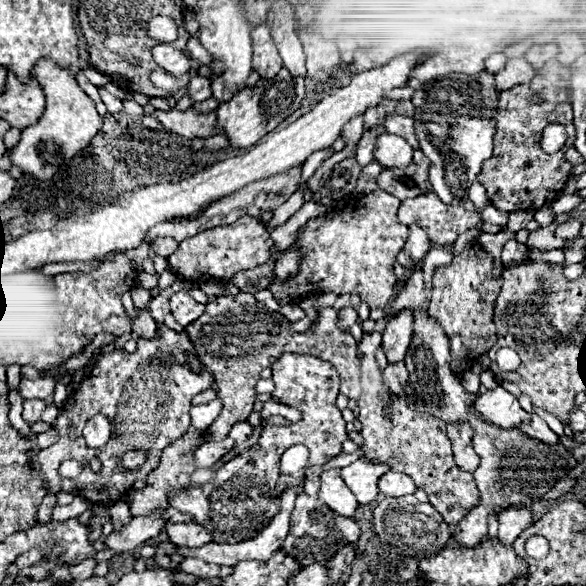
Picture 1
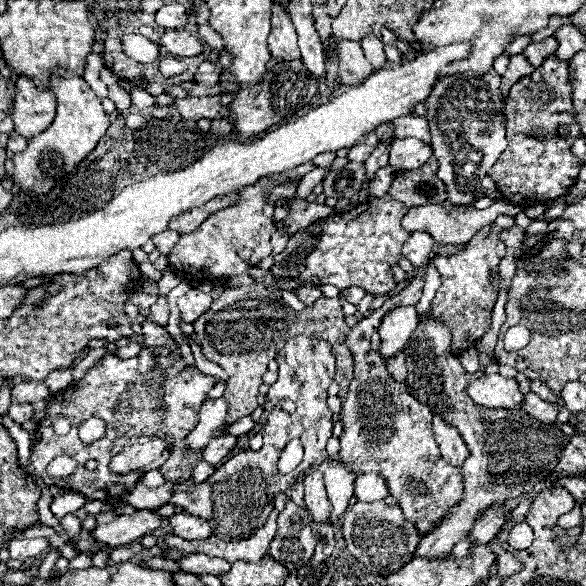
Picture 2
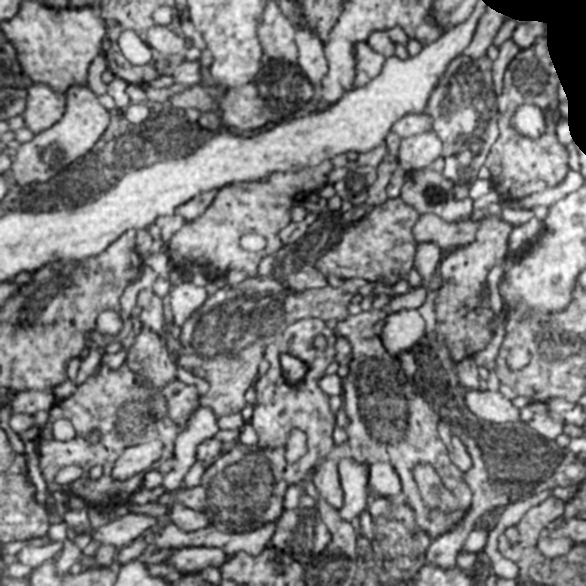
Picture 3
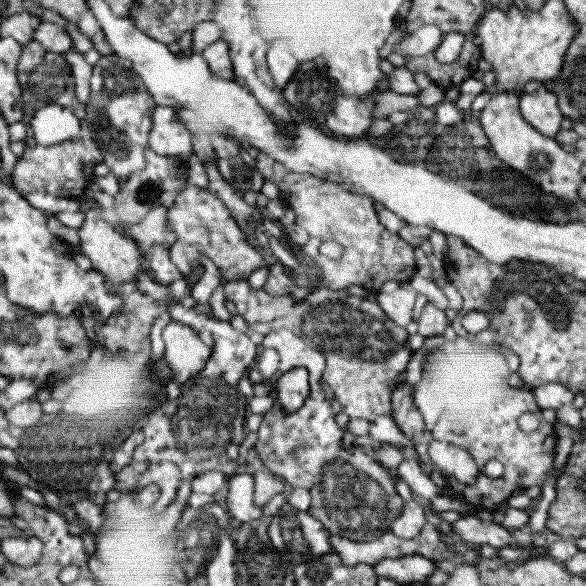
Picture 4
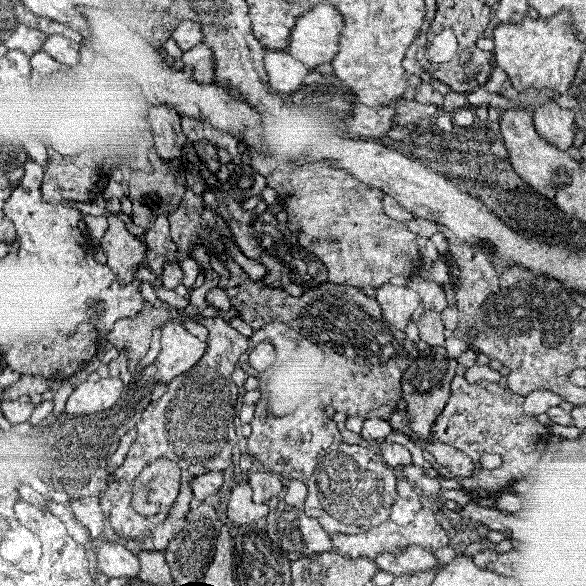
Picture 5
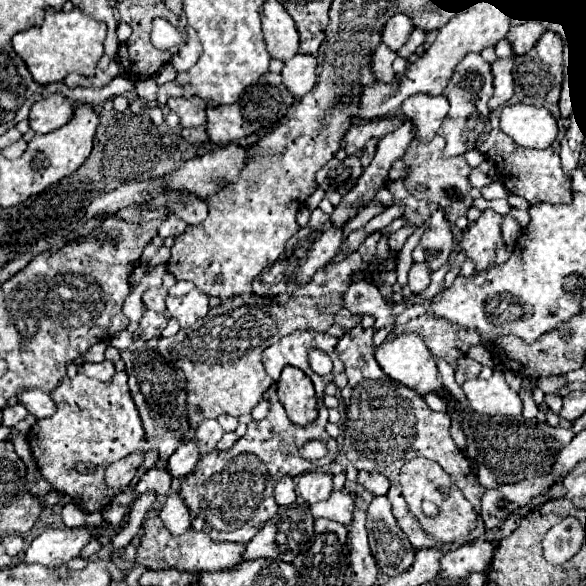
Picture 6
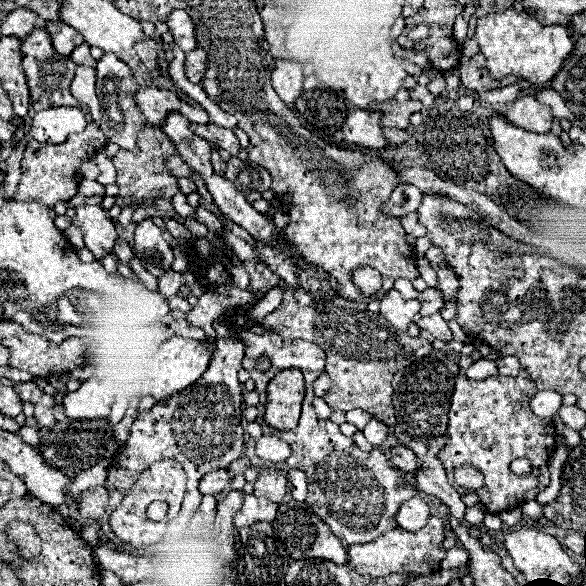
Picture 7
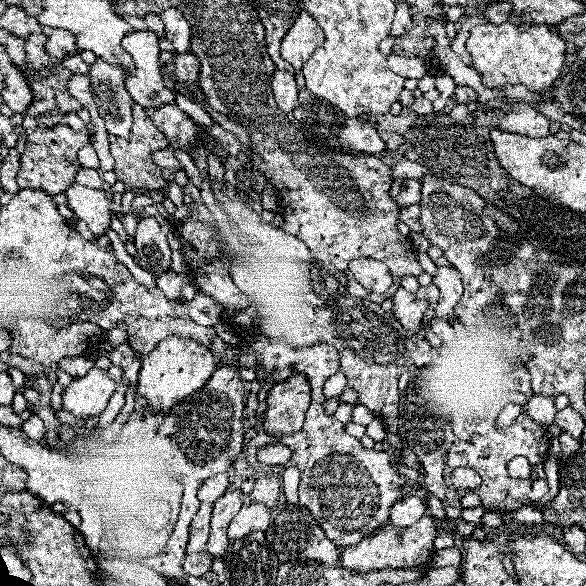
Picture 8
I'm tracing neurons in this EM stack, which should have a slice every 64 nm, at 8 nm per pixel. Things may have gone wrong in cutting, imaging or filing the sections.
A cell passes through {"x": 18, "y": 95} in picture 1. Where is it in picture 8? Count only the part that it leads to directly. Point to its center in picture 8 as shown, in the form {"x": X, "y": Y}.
{"x": 524, "y": 119}

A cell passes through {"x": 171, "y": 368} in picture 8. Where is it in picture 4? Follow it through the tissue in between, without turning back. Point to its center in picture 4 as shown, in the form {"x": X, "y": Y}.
{"x": 186, "y": 355}

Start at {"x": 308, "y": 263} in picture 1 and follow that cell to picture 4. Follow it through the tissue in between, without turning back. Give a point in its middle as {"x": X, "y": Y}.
{"x": 203, "y": 226}

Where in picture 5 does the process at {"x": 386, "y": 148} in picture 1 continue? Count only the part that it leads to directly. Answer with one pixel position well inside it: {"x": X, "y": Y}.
{"x": 165, "y": 124}

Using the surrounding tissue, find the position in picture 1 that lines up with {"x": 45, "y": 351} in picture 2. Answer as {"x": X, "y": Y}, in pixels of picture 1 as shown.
{"x": 54, "y": 345}

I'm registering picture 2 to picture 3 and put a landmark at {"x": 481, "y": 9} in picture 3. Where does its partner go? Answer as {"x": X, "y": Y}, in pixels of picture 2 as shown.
{"x": 486, "y": 24}

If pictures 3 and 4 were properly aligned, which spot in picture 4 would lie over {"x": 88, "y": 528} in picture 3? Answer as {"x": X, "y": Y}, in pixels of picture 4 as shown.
{"x": 506, "y": 527}

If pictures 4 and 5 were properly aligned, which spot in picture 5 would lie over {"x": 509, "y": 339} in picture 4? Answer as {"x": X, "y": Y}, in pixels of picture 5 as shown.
{"x": 502, "y": 350}

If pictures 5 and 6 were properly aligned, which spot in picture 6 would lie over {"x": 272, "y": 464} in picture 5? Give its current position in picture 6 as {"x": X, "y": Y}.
{"x": 308, "y": 466}

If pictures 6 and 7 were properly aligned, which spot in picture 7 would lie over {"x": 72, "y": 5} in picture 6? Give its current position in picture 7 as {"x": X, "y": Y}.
{"x": 513, "y": 5}

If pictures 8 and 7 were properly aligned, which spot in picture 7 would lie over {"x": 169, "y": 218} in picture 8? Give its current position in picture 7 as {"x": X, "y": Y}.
{"x": 170, "y": 224}

